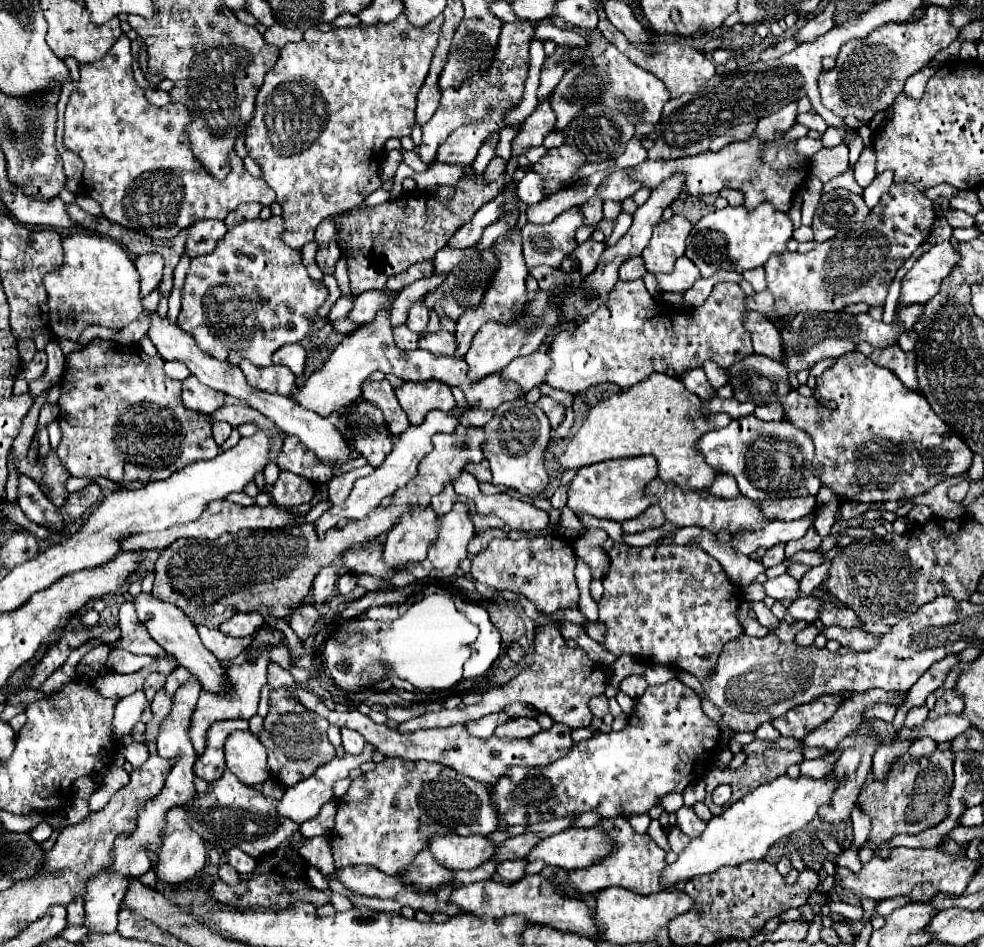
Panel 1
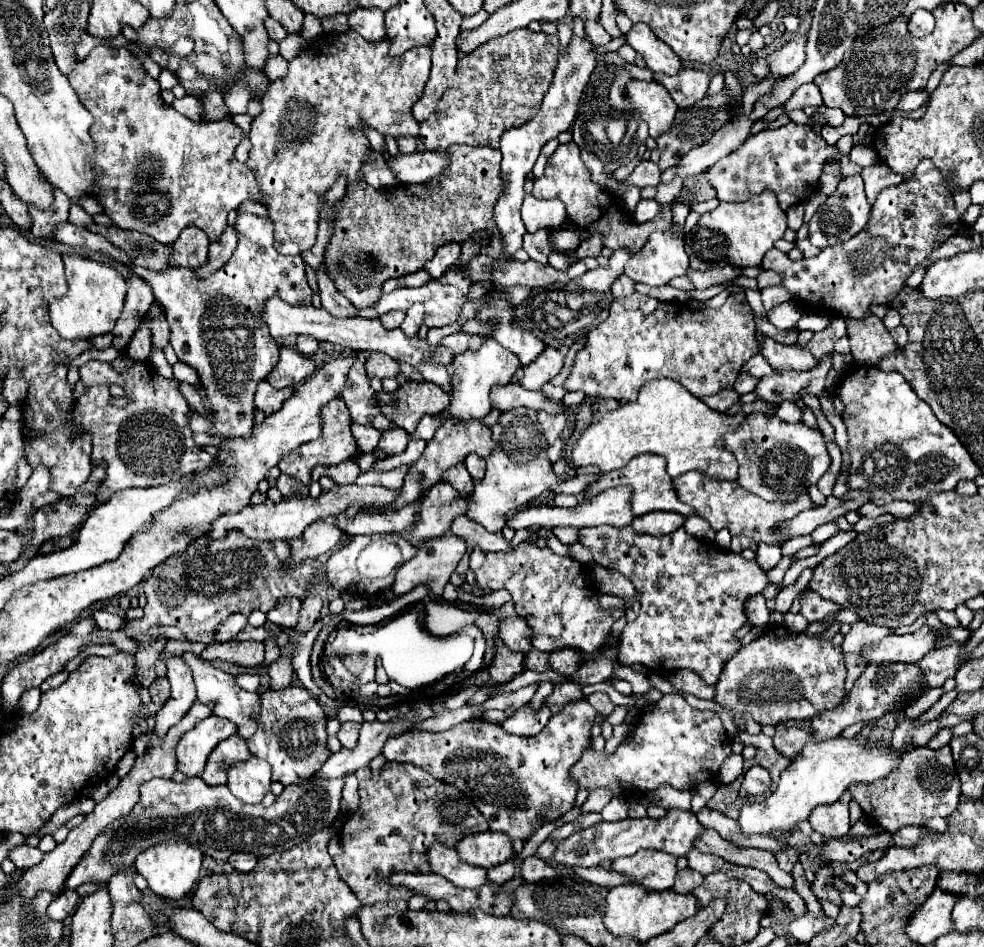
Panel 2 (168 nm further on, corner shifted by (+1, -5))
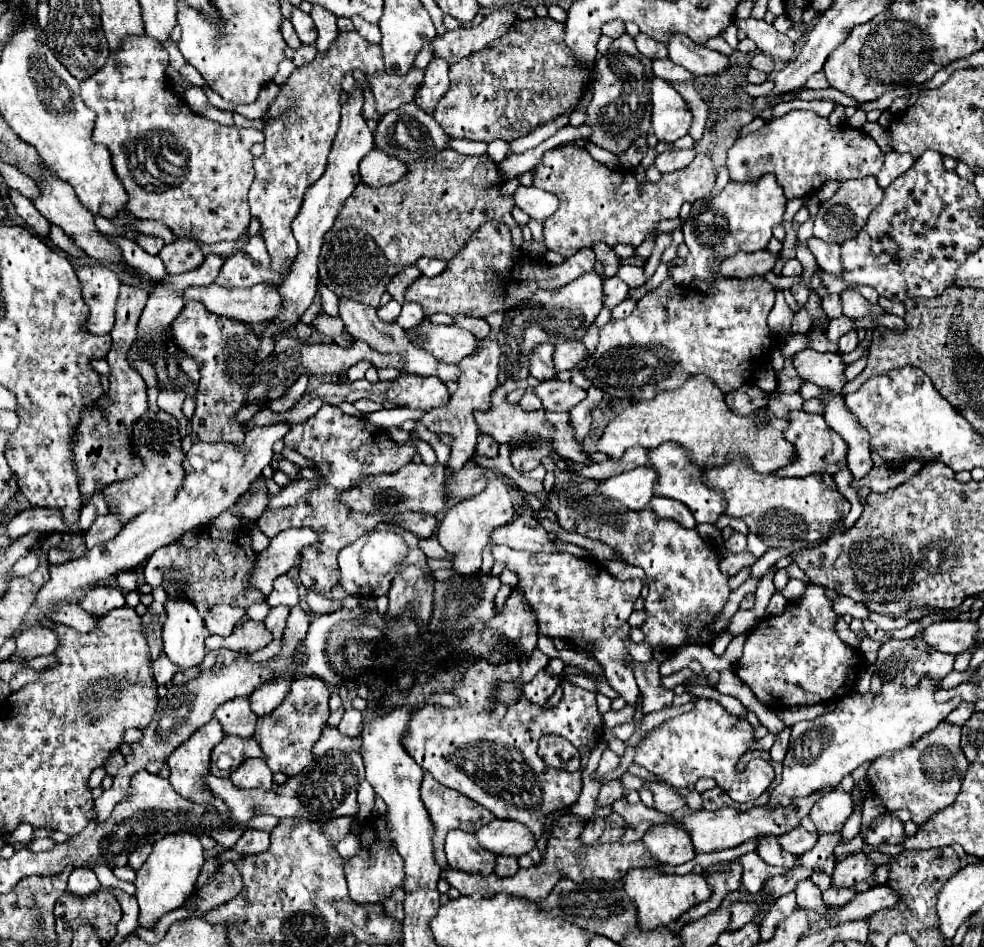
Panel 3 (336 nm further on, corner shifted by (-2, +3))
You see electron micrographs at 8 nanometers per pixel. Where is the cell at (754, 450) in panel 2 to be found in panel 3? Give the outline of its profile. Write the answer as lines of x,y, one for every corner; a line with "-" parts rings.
792,412
790,424
786,430
786,440
790,440
796,446
798,460
786,468
780,468
778,476
808,476
808,474
822,474
828,472
830,476
836,474
846,464
846,442
826,424
824,416
820,414
808,414
808,412

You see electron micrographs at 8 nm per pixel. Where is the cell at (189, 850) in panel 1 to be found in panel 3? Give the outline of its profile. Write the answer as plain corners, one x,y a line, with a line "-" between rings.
176,832
176,834
168,834
162,840
158,840
148,860
136,872
136,880
134,880
134,886
136,886
134,896
140,906
138,924
144,928
154,928
156,922
166,912
180,908
194,890
202,862
204,862
204,850
202,850
200,840
194,834

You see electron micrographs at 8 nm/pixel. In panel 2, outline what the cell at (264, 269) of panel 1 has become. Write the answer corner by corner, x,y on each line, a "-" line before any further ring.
239,214
235,220
239,244
225,266
215,270
209,278
197,278
191,268
167,268
163,272
135,266
125,252
107,242
101,234
93,234
83,226
71,222
55,226
55,240
69,246
83,246
101,252
127,264
137,276
145,278
153,288
155,300
165,306
167,322
171,326
171,346
177,358
191,364
201,376
207,392
211,412
217,422
211,426
213,436
247,438
253,428
253,394
261,380
265,380
279,360
281,344
267,332
267,324
259,324
259,308
263,300
281,298
289,304
311,304
313,292
305,280
305,264
301,256
283,256
273,246
273,224
269,218
255,214

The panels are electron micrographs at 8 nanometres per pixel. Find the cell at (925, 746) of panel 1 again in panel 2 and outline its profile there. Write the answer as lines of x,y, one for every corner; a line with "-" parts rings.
943,728
943,730
939,730
937,734
935,734
935,738
931,738
931,742
927,744
931,750
939,750
939,748
943,748
945,744
949,744
951,742
951,730
949,728

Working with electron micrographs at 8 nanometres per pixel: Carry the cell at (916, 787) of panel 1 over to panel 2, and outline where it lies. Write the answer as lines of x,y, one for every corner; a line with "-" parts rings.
943,746
941,750
913,748
901,756
899,766
883,780
875,780
871,784
853,784
849,790
853,800
861,806
863,814
891,834
911,824
923,826
935,816
949,818
955,812
961,796
959,776
949,746

